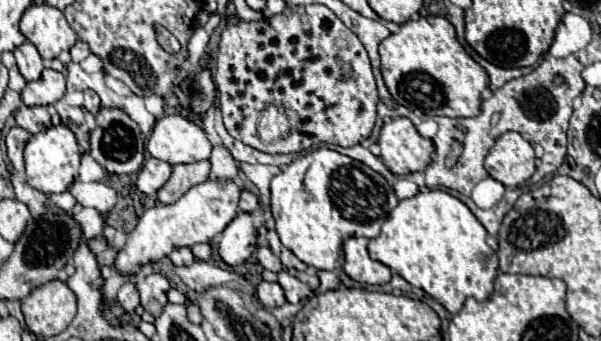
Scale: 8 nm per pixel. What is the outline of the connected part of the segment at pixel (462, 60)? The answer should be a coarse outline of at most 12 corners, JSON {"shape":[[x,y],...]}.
{"shape":[[444,16],[380,42],[392,98],[476,116],[488,74]]}

